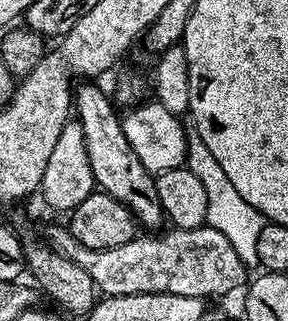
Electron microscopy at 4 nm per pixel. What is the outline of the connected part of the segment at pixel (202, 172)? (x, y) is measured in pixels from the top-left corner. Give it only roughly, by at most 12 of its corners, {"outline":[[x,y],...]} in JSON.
{"outline":[[197,134],[185,165],[209,200],[206,226],[258,268],[263,214],[225,177]]}

